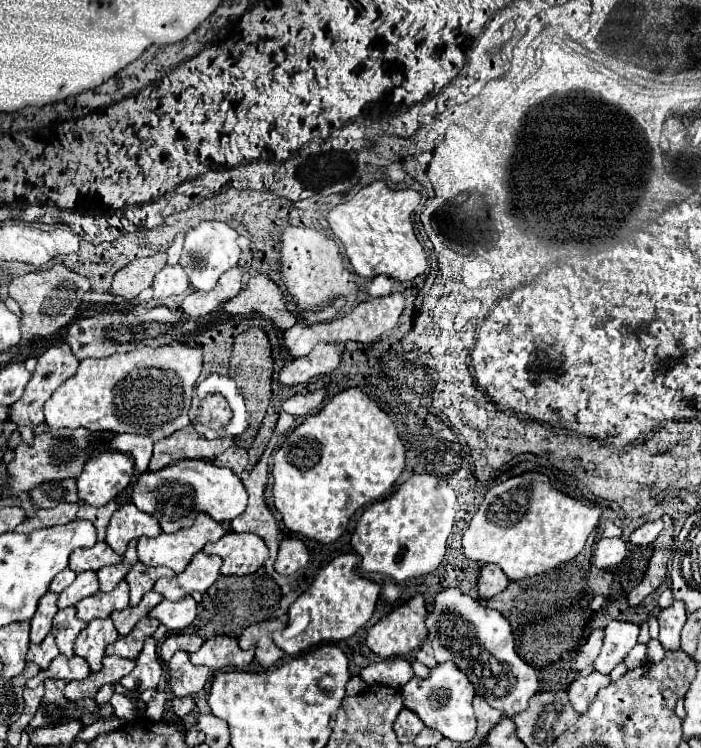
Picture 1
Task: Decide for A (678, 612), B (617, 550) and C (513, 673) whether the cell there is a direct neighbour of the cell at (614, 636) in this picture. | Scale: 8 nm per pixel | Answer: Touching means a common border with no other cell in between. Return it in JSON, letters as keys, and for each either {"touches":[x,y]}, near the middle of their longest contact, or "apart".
{"A":"apart","B":"apart","C":"apart"}

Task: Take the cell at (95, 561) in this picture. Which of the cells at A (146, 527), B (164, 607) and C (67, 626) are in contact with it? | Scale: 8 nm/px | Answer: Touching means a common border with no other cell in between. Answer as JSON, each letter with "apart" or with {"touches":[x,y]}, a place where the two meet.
{"A":{"touches":[112,549]},"B":"apart","C":"apart"}

